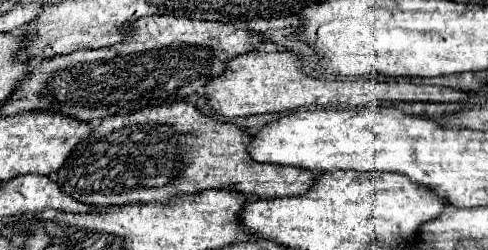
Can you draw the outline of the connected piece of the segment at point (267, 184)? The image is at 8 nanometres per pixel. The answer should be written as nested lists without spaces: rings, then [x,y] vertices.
[[[174,102],[172,106],[150,106],[136,110],[124,118],[104,118],[92,132],[90,138],[82,140],[66,166],[58,170],[58,186],[62,192],[70,194],[82,204],[88,206],[110,206],[110,204],[130,204],[130,202],[166,202],[176,194],[196,194],[210,188],[216,190],[234,190],[244,196],[258,198],[280,198],[280,196],[296,196],[304,194],[314,182],[316,172],[298,170],[290,166],[274,166],[274,164],[258,164],[246,154],[246,144],[250,142],[250,134],[246,134],[236,124],[218,122],[212,116],[200,114],[200,110],[188,102]]]

